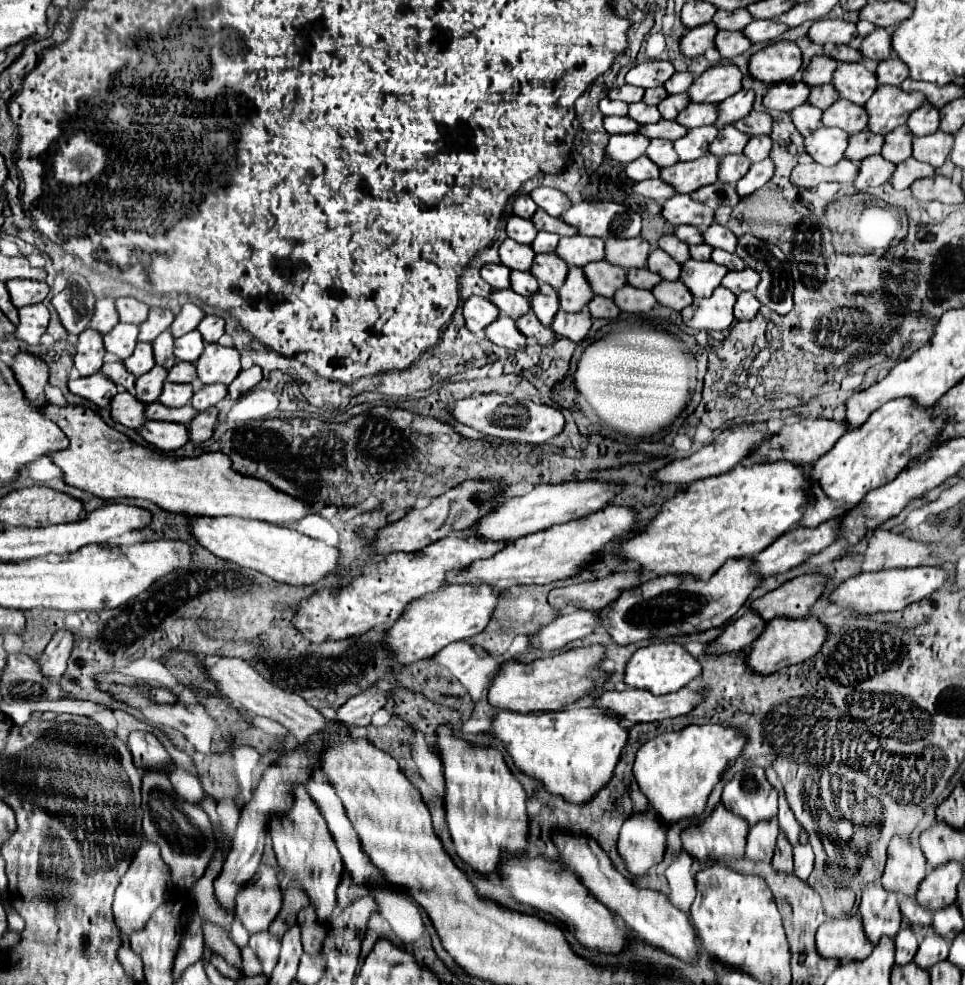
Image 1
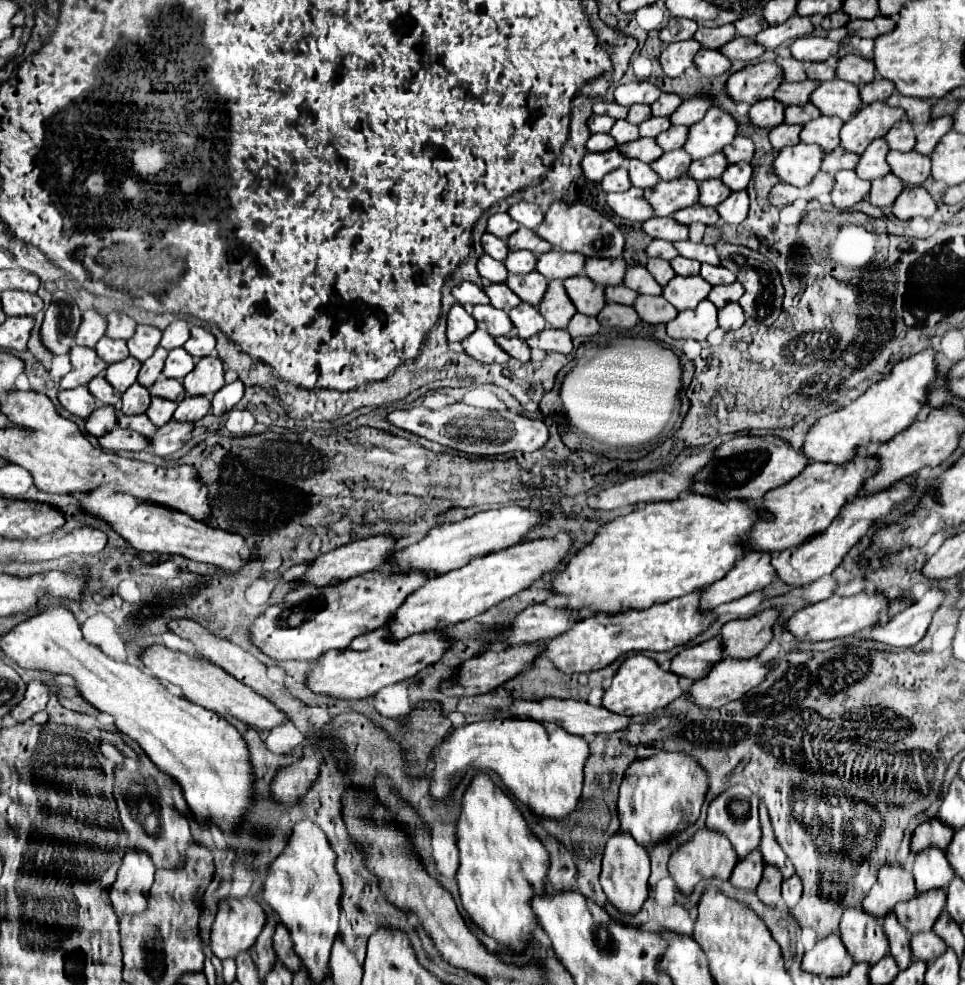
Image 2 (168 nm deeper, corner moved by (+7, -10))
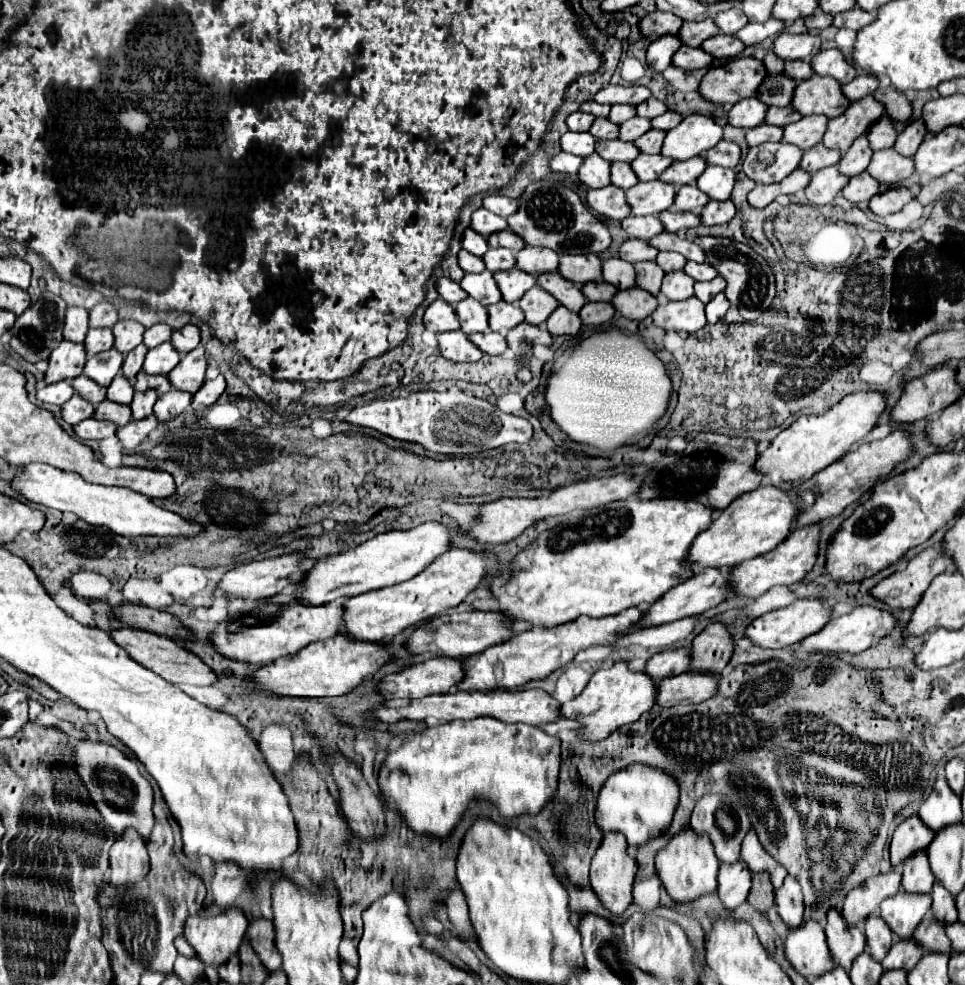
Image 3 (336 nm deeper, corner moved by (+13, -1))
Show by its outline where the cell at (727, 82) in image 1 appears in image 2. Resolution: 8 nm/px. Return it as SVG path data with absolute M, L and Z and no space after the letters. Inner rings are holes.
M700 96L684 100L680 104L680 108L670 116L670 124L672 126L692 126L704 118L704 114L710 106L712 106L710 100L700 98Z

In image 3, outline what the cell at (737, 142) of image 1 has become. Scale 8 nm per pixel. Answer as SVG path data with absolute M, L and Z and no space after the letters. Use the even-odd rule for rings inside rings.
M698 155L694 159L686 159L686 161L674 161L668 167L668 171L664 171L664 175L660 175L660 179L664 179L666 183L676 183L676 185L694 185L696 179L706 169L706 165L708 163L702 155Z

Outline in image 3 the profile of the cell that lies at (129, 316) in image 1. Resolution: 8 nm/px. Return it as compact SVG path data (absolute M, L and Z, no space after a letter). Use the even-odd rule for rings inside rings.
M110 301L98 303L90 309L90 327L114 327L118 323L118 309Z

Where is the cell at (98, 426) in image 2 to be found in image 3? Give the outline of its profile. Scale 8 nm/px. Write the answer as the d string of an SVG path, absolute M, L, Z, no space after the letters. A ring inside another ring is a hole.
M74 395L68 403L62 405L62 417L70 425L78 425L84 419L90 419L94 415L94 405L82 399L80 395Z

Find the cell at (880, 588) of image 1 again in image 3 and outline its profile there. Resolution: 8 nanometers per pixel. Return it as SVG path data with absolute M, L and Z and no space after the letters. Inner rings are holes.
M798 599L796 603L764 613L762 617L754 619L748 629L746 629L746 637L750 637L754 641L754 645L760 645L764 649L780 649L786 645L794 645L800 639L806 639L808 635L814 635L816 631L820 631L826 623L830 623L834 617L834 609L824 603L822 599Z

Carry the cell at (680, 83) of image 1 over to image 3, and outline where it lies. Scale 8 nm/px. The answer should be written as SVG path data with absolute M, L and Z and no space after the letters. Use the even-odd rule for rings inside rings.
M650 97L648 101L644 101L644 103L638 105L638 115L640 117L648 117L648 119L654 119L654 117L662 115L664 111L668 111L668 107L662 101L654 99L654 97Z

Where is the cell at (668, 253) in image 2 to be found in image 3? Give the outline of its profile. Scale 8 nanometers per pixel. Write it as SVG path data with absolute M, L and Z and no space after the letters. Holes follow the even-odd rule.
M628 239L624 241L624 245L620 247L620 257L630 261L630 263L638 263L638 261L650 261L656 259L658 249L652 247L648 241L644 239Z

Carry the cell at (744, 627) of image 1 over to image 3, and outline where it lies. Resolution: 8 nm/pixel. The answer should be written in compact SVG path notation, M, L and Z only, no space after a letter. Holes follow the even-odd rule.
M686 647L678 649L664 649L656 653L648 663L644 673L652 675L652 679L664 679L672 675L680 675L690 669L692 663L692 651Z

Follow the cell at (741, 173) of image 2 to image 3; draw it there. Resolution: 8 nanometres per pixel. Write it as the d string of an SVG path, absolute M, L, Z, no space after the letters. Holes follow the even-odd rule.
M708 165L706 171L698 177L696 185L710 195L710 199L716 201L726 201L732 193L736 181L736 173L734 169L728 167L718 167L718 165Z

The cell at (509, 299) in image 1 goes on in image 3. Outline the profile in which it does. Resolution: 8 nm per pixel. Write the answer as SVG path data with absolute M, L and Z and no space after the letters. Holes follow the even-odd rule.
M464 299L456 305L456 315L460 319L460 329L464 333L488 331L488 309L476 299Z

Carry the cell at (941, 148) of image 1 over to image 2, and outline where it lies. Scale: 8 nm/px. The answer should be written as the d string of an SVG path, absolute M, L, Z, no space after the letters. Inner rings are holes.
M888 152L886 162L906 186L920 186L930 176L930 156L918 152Z

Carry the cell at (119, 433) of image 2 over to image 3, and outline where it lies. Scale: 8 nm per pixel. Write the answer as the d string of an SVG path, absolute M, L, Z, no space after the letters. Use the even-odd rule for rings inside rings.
M88 419L80 425L74 425L76 437L82 441L100 441L106 437L116 437L116 423L108 423L108 421L98 421L98 419Z

